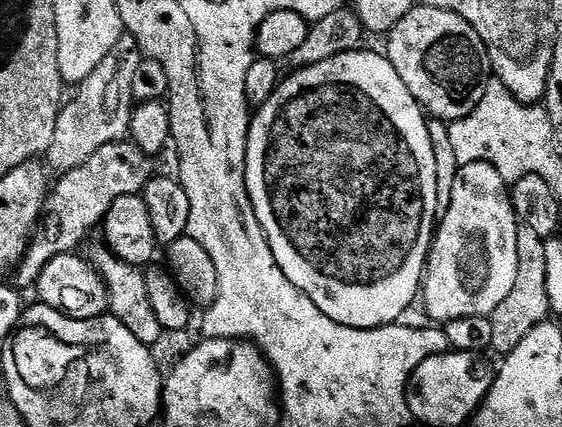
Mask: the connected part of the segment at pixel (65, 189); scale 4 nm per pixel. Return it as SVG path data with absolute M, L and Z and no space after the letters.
M119 140L104 144L96 152L92 152L84 164L74 170L67 170L62 178L53 183L46 195L44 207L44 225L35 229L30 245L16 267L17 285L33 287L37 283L40 272L44 272L48 260L54 260L61 254L72 254L79 249L78 245L89 234L94 225L101 223L106 217L108 208L120 198L128 194L141 195L142 189L155 173L151 155L142 153L138 145L129 140Z

